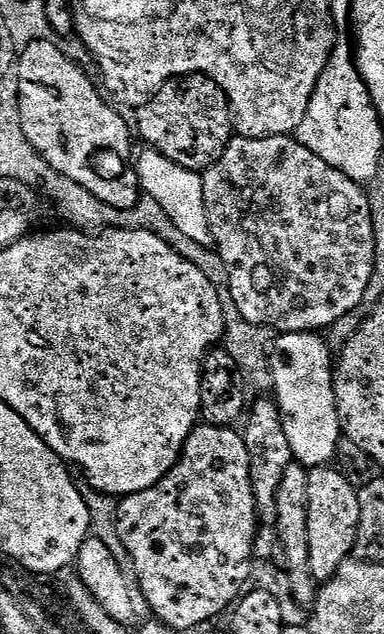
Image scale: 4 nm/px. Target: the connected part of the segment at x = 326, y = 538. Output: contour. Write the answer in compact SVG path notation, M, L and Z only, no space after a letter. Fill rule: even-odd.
M313 466L308 476L306 515L310 572L317 582L326 582L354 551L357 524L360 522L359 493L343 473L333 468Z

